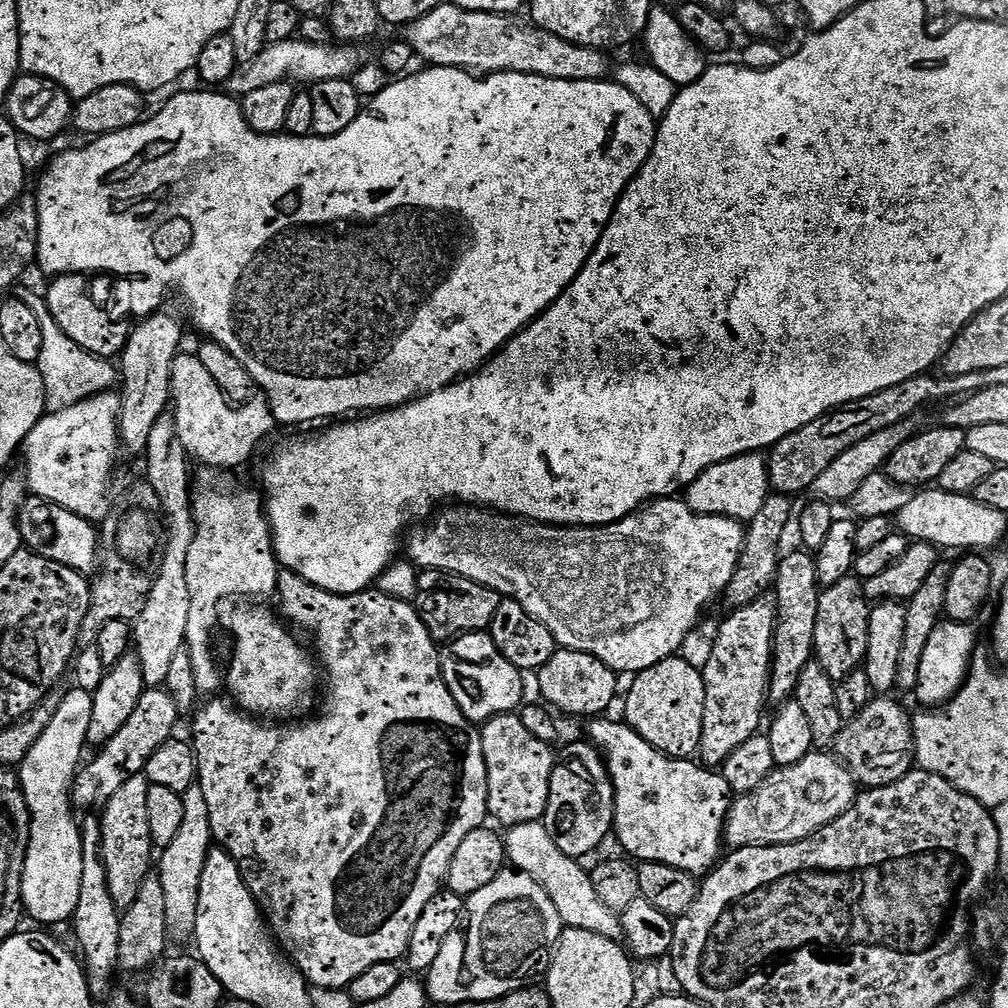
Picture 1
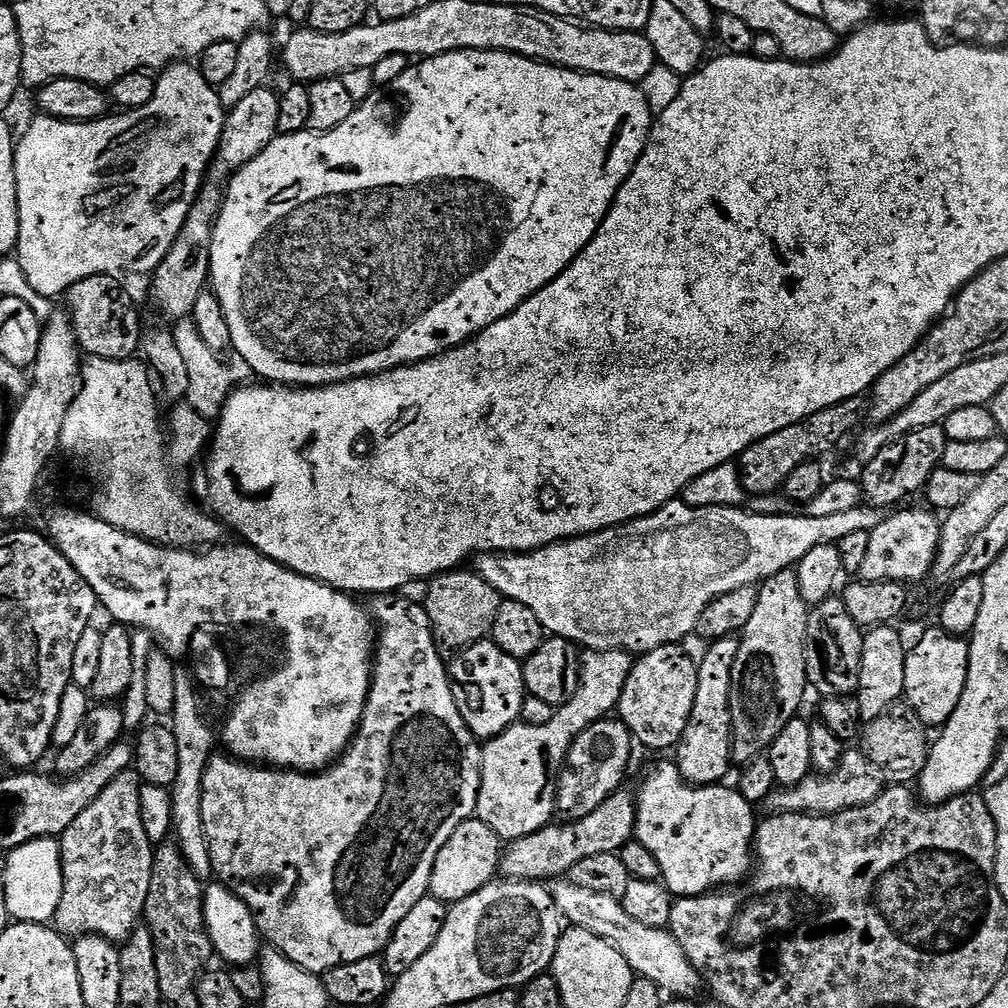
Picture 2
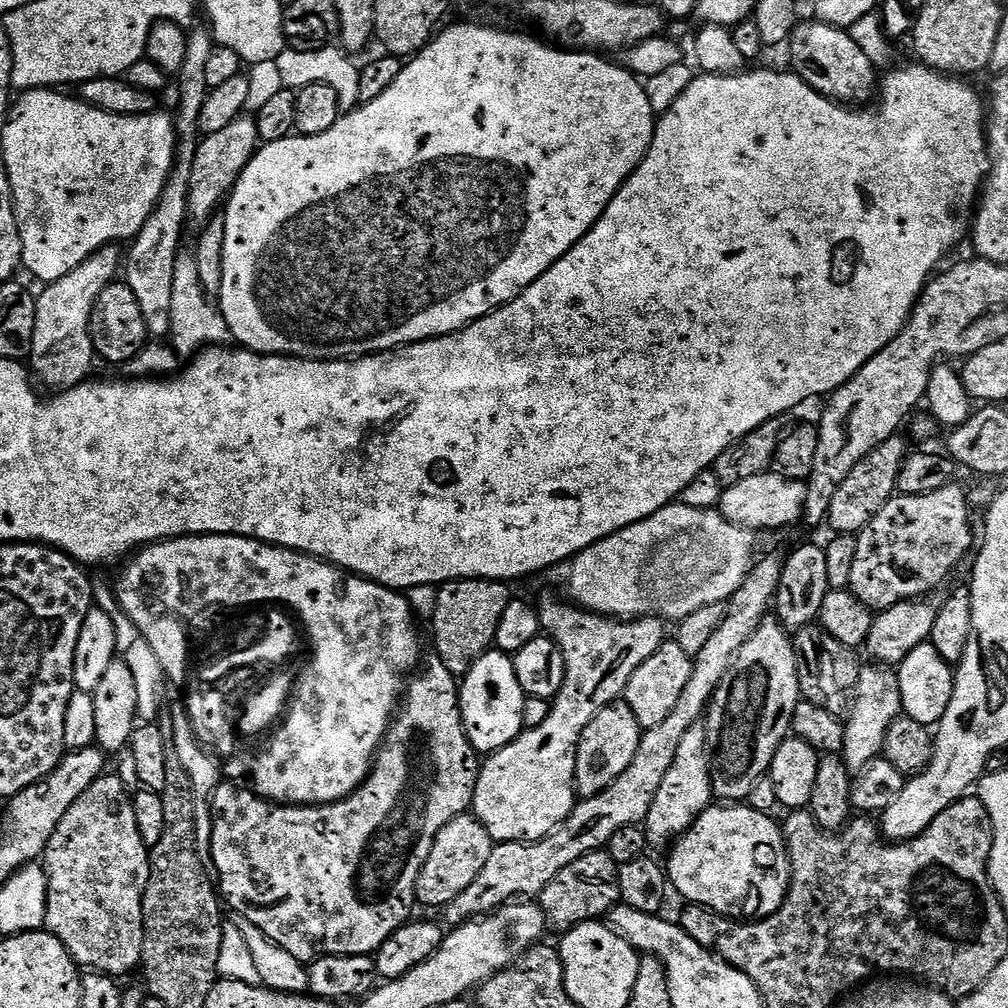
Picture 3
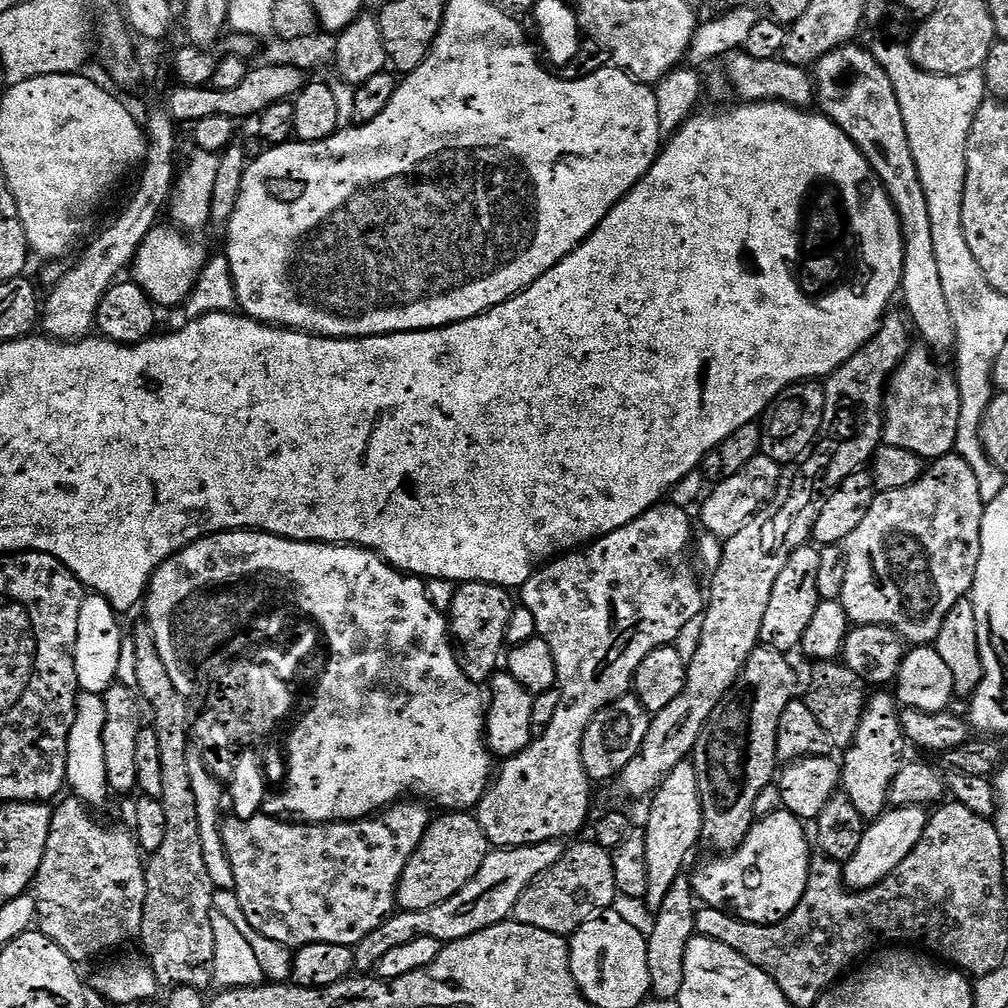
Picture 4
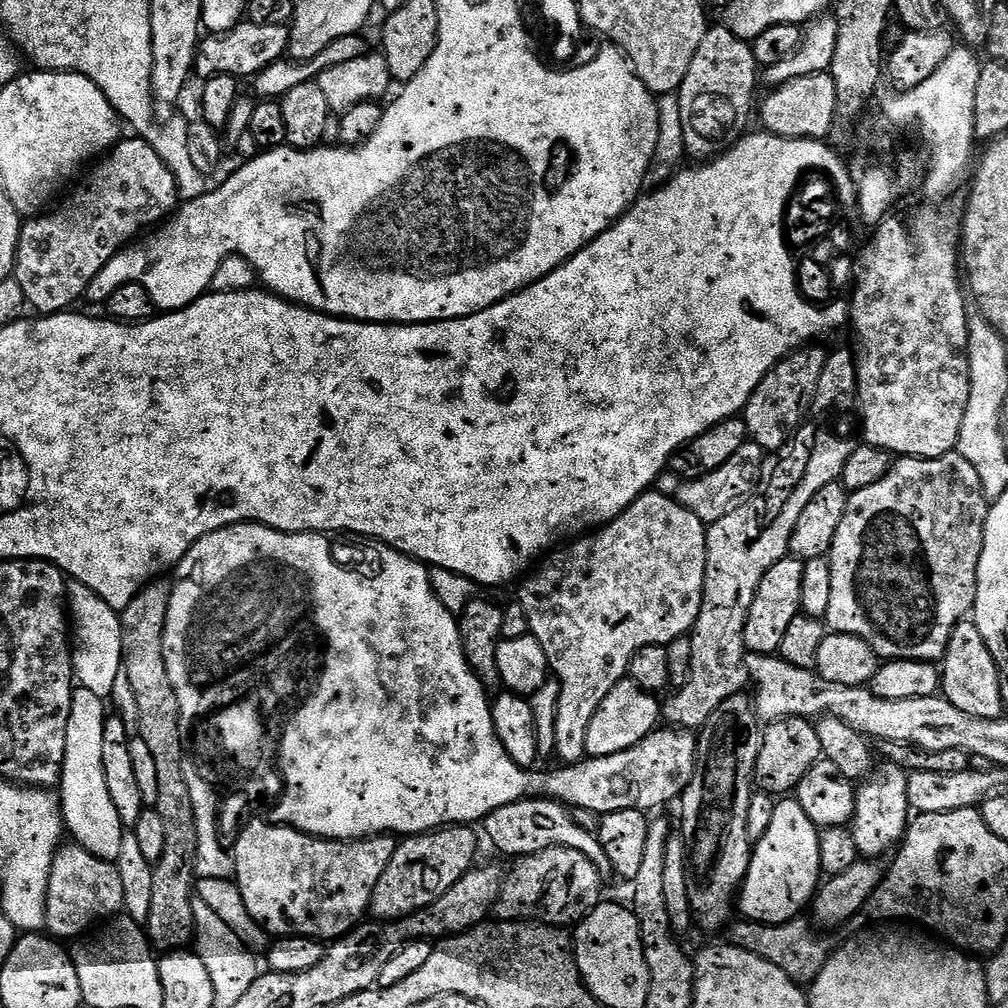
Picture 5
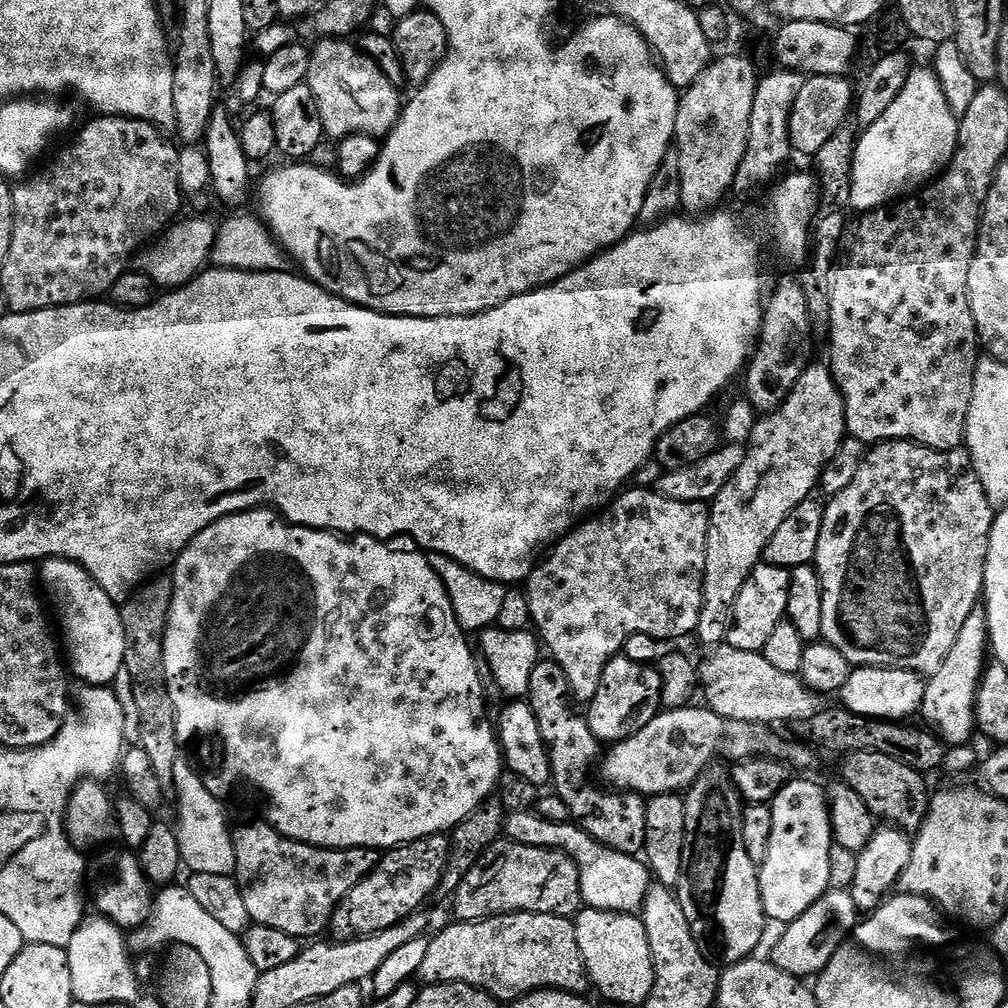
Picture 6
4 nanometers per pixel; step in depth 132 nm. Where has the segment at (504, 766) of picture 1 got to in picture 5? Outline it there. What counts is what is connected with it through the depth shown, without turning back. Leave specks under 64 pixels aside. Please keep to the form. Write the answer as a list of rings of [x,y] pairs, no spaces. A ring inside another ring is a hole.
[[[649,490],[610,523],[576,538],[580,540],[573,539],[549,551],[535,565],[536,572],[529,571],[523,577],[518,603],[526,610],[530,635],[538,638],[542,650],[546,650],[551,675],[560,684],[555,755],[564,759],[561,761],[585,759],[590,718],[594,718],[598,706],[602,706],[602,698],[629,675],[636,651],[648,646],[666,646],[671,640],[691,633],[702,606],[707,533],[698,514],[690,514],[686,506],[671,496]],[[529,798],[519,800],[517,804],[502,806],[498,810],[494,810],[482,822],[482,832],[483,828],[485,834],[488,835],[489,842],[504,856],[519,858],[557,846],[573,848],[582,854],[586,854],[586,858],[590,858],[594,862],[594,866],[602,874],[612,872],[610,858],[606,858],[606,854],[602,850],[600,843],[596,841],[595,835],[582,830],[582,826],[574,823],[571,811],[563,803],[557,802],[555,799]]]

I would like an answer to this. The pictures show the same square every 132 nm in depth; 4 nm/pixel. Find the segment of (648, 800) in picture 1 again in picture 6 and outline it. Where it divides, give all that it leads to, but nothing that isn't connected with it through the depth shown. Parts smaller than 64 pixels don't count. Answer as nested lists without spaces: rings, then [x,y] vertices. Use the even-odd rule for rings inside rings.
[[[789,779],[787,786],[772,799],[770,807],[774,814],[774,830],[770,830],[770,850],[766,850],[766,858],[758,865],[760,893],[765,917],[769,921],[777,920],[780,926],[787,926],[806,914],[806,910],[829,891],[830,850],[834,837],[825,789],[819,788],[812,780]]]

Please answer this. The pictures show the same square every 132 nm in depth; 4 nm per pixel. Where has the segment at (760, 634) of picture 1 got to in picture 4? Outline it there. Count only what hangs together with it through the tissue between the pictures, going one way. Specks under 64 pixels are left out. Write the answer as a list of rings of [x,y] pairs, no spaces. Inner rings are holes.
[[[691,759],[678,762],[670,774],[657,787],[648,808],[648,821],[642,825],[646,838],[646,894],[643,903],[648,904],[649,913],[656,913],[662,906],[674,878],[685,871],[688,855],[702,840],[702,804],[698,794],[698,774]]]

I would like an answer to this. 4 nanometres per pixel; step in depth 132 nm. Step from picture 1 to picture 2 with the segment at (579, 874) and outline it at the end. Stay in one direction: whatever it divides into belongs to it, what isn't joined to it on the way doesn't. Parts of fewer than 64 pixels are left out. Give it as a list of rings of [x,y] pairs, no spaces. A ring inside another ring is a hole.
[[[568,878],[557,879],[555,883],[551,885],[550,891],[552,900],[555,902],[557,910],[560,911],[561,917],[563,917],[571,927],[590,930],[598,938],[610,942],[620,951],[622,958],[626,958],[626,962],[632,968],[633,973],[635,973],[637,977],[654,982],[661,993],[667,994],[672,998],[692,998],[695,997],[694,994],[696,991],[701,991],[702,981],[700,976],[694,970],[692,963],[686,958],[682,946],[678,946],[678,942],[672,937],[671,931],[662,928],[642,926],[642,922],[634,922],[634,918],[630,918],[630,914],[626,914],[626,910],[621,901],[614,899],[613,896],[586,890],[577,884],[573,884],[571,879]]]

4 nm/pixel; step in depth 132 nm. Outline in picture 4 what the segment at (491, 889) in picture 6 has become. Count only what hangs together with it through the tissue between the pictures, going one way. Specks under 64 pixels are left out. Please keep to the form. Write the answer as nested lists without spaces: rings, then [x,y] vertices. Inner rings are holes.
[[[594,842],[576,844],[573,848],[569,847],[564,857],[550,866],[550,870],[534,878],[534,882],[522,890],[511,919],[568,938],[587,920],[593,920],[601,912],[609,911],[615,905],[612,904],[615,900],[618,900],[618,893],[611,851]]]

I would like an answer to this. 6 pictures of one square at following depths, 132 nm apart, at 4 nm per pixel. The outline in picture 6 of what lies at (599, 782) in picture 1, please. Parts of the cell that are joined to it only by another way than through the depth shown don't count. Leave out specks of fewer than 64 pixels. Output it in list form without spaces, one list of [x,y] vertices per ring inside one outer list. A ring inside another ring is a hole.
[[[621,654],[614,657],[602,670],[598,694],[587,705],[586,719],[597,740],[611,746],[638,734],[638,730],[642,730],[646,722],[660,713],[663,703],[659,667],[651,663],[631,661]]]

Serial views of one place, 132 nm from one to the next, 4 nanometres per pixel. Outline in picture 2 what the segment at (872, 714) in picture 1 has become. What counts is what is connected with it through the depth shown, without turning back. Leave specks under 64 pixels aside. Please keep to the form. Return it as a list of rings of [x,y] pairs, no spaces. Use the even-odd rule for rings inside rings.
[[[897,702],[886,714],[867,721],[862,732],[862,751],[884,771],[885,781],[896,786],[908,786],[919,781],[922,770],[928,765],[928,753],[930,751],[930,736],[928,740],[928,735],[930,735],[928,725],[922,722],[922,718],[918,718],[918,714],[914,714],[911,706],[906,702]]]

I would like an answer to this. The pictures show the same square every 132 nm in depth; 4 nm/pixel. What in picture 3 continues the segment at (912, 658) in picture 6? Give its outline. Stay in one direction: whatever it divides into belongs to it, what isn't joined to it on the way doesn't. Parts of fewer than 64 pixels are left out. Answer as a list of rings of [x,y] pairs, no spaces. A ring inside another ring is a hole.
[[[953,482],[930,494],[895,495],[856,536],[858,558],[854,558],[854,570],[850,574],[848,588],[868,608],[883,610],[907,600],[927,597],[941,587],[940,583],[963,562],[964,555],[973,551],[974,512],[968,503],[967,491],[963,487],[960,489],[958,485],[959,483]]]

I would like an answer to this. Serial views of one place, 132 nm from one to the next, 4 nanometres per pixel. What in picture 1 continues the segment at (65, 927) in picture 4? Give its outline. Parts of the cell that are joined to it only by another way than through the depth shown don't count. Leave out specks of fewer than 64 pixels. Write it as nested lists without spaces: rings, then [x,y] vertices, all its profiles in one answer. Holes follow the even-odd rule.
[[[143,774],[130,778],[103,805],[100,816],[100,829],[102,830],[102,842],[100,853],[106,866],[106,878],[110,886],[110,898],[116,903],[116,907],[123,910],[138,898],[138,890],[142,882],[150,875],[151,866],[154,864],[154,845],[150,838],[150,821],[146,811],[146,794],[149,782]]]

